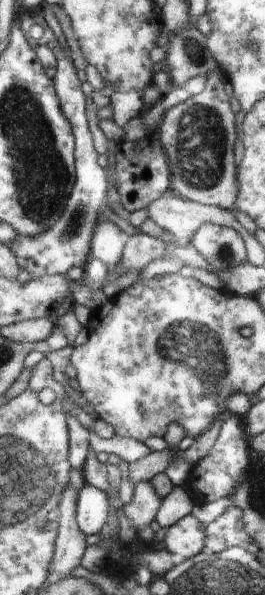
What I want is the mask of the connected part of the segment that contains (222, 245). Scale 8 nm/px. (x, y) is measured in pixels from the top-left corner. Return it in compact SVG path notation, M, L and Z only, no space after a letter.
M201 225L190 241L214 267L224 270L247 261L245 241L227 225Z

